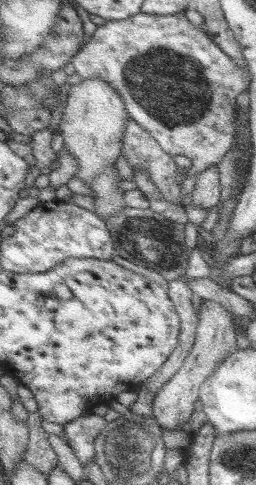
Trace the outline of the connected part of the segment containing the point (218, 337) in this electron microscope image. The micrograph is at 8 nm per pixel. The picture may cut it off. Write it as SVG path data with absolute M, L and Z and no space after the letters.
M203 300L197 306L198 321L195 340L178 371L159 389L152 404L155 421L166 429L187 429L187 422L195 411L194 403L204 380L214 371L226 356L237 349L234 317L215 301Z

